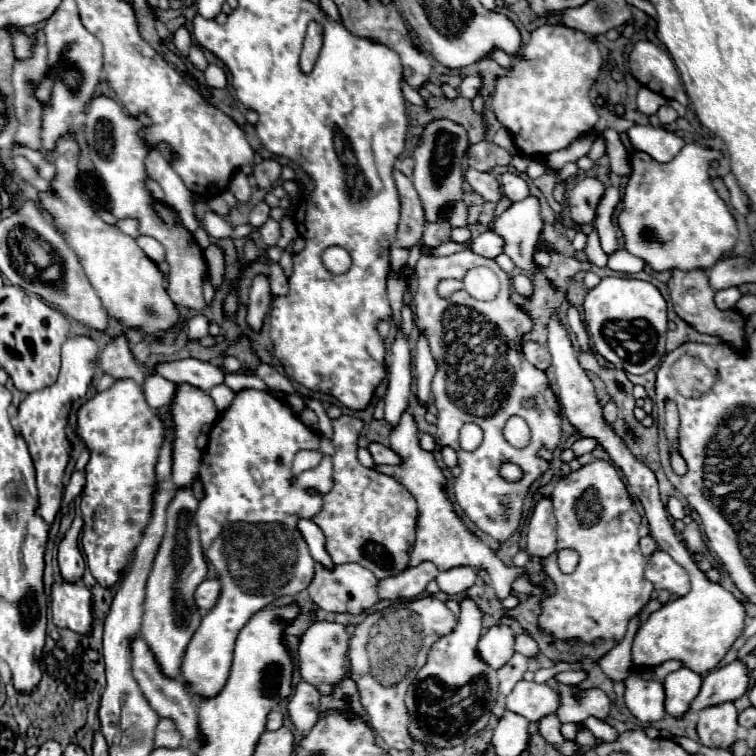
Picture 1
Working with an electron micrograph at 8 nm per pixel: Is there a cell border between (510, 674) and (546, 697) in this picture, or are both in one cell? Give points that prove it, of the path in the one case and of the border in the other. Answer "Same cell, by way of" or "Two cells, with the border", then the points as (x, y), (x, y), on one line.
Two cells, with the border (500, 698), (508, 696), (508, 694), (512, 692), (512, 690), (514, 689), (514, 686), (520, 680), (523, 679)

